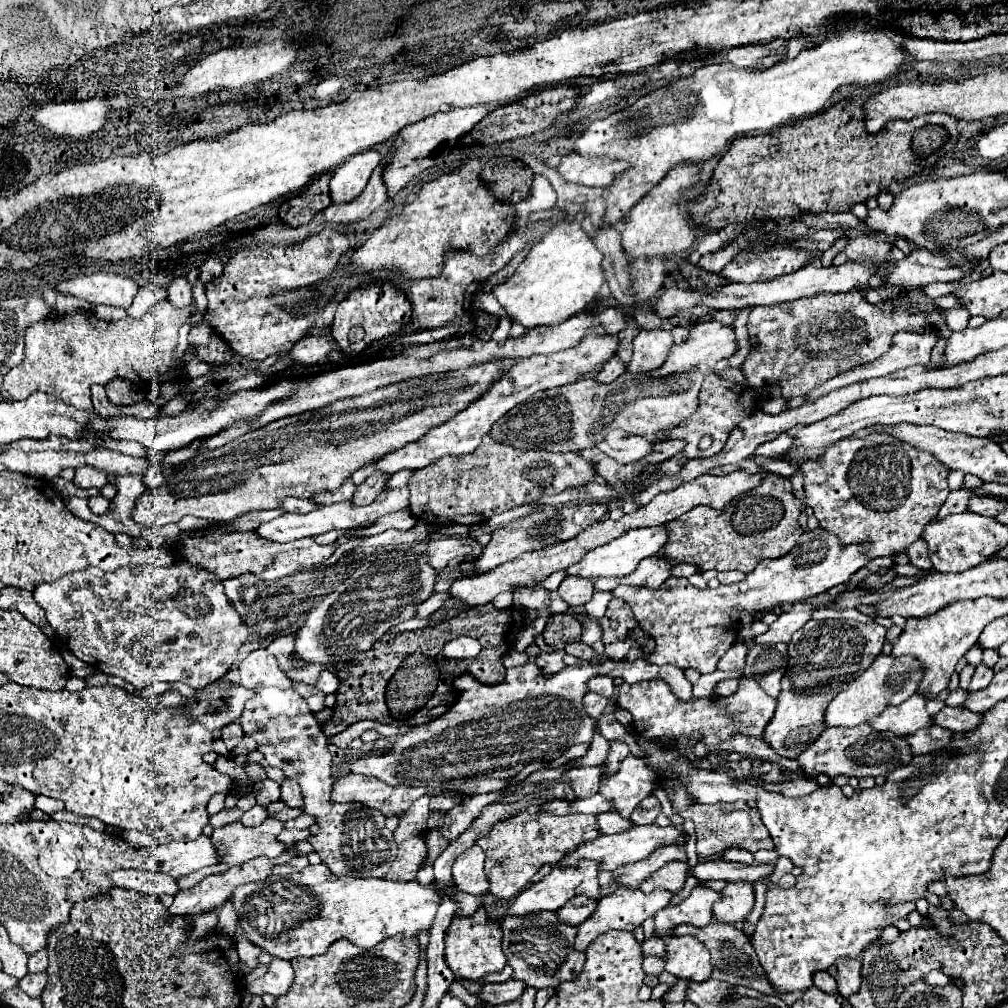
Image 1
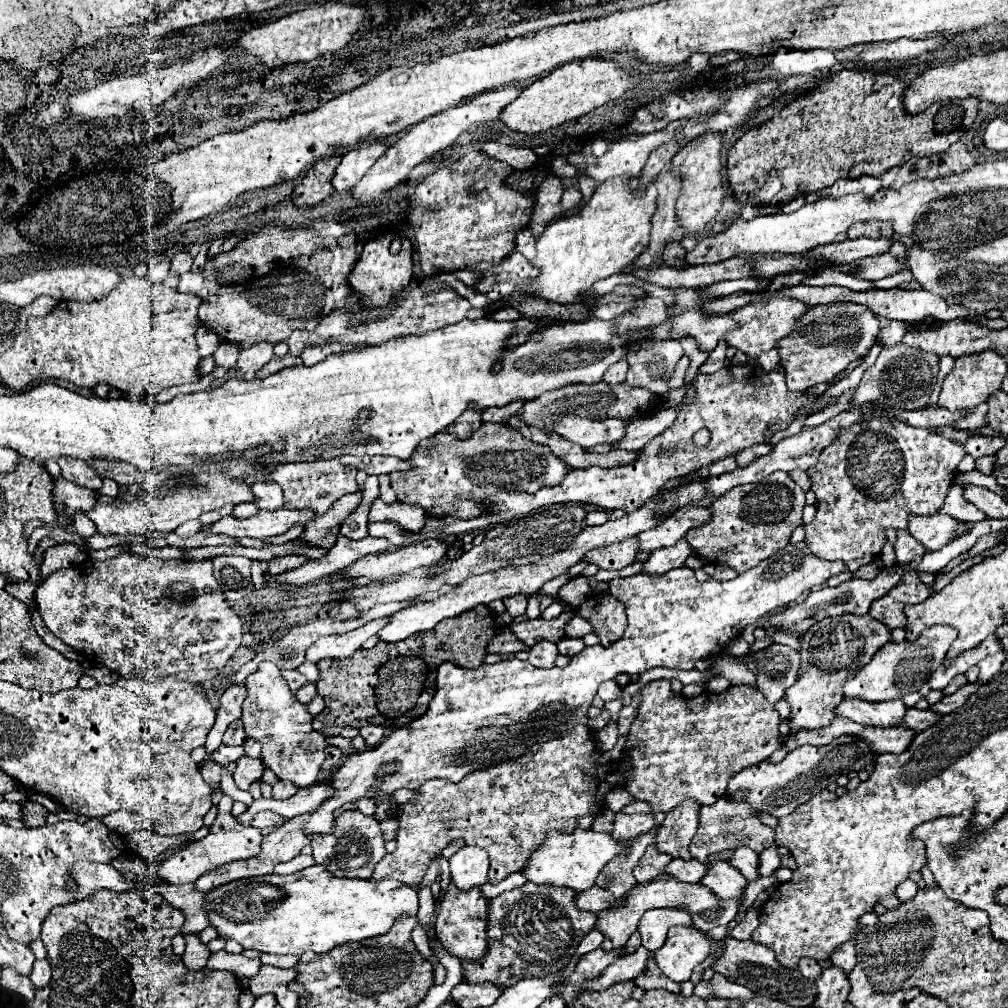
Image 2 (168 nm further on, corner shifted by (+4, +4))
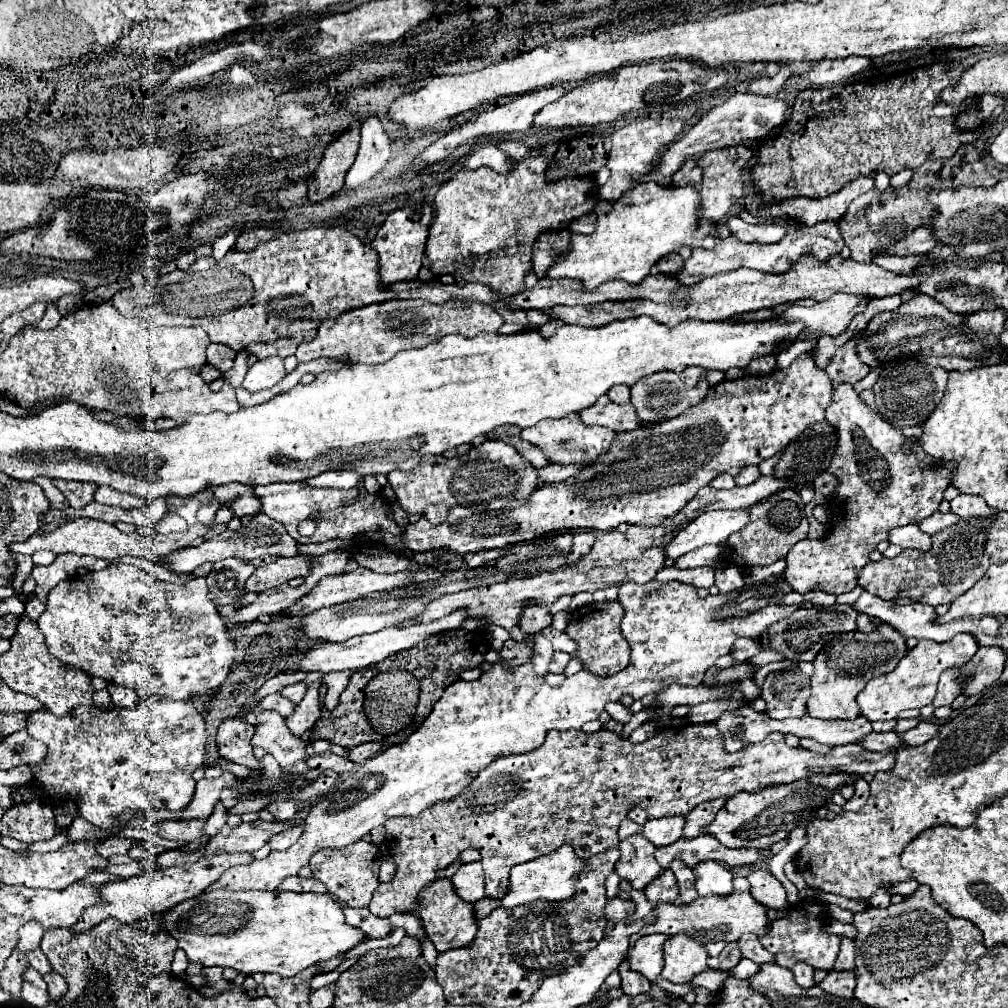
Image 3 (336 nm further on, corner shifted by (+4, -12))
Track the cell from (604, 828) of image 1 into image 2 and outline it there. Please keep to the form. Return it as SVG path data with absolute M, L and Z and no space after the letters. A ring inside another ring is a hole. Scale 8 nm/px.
M619 812L615 816L615 828L611 832L611 836L617 836L617 840L631 840L639 834L647 834L653 828L657 828L659 824L655 822L655 814L623 814Z

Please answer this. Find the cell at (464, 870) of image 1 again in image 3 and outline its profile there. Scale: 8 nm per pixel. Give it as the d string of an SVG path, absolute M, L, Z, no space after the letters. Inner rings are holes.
M469 862L469 864L461 864L457 868L457 872L451 878L455 892L467 900L467 902L477 902L485 896L485 888L483 888L483 868L481 862Z

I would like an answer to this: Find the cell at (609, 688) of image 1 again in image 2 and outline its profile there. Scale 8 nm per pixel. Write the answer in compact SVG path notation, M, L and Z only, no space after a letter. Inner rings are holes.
M607 680L607 682L603 682L603 684L599 686L599 696L601 696L601 700L605 700L605 702L619 698L619 694L621 694L621 688L619 688L619 684L617 684L615 680Z

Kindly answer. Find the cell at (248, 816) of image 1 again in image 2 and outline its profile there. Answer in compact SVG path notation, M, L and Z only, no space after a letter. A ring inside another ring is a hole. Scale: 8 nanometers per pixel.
M259 812L251 822L251 826L255 828L271 828L271 826L281 826L281 824L285 824L285 818L277 816L275 812Z

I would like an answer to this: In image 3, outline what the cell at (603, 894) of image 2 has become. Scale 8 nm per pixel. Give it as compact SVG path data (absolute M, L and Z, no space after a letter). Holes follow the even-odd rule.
M611 898L607 900L607 906L605 906L605 920L611 922L611 924L617 924L617 922L623 922L631 912L635 910L633 902L631 900L623 900L623 898Z

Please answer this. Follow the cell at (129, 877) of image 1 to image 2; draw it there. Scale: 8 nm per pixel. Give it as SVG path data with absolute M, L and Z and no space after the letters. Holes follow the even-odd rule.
M77 862L73 864L69 876L77 884L75 900L85 900L87 896L103 888L115 890L115 892L127 892L135 888L111 864L101 864L101 862Z

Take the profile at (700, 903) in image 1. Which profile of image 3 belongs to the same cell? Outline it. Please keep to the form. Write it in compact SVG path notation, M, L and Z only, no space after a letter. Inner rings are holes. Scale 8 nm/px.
M649 934L641 936L635 942L635 952L629 954L631 970L641 972L651 982L661 974L663 970L663 944L669 940L669 934Z

